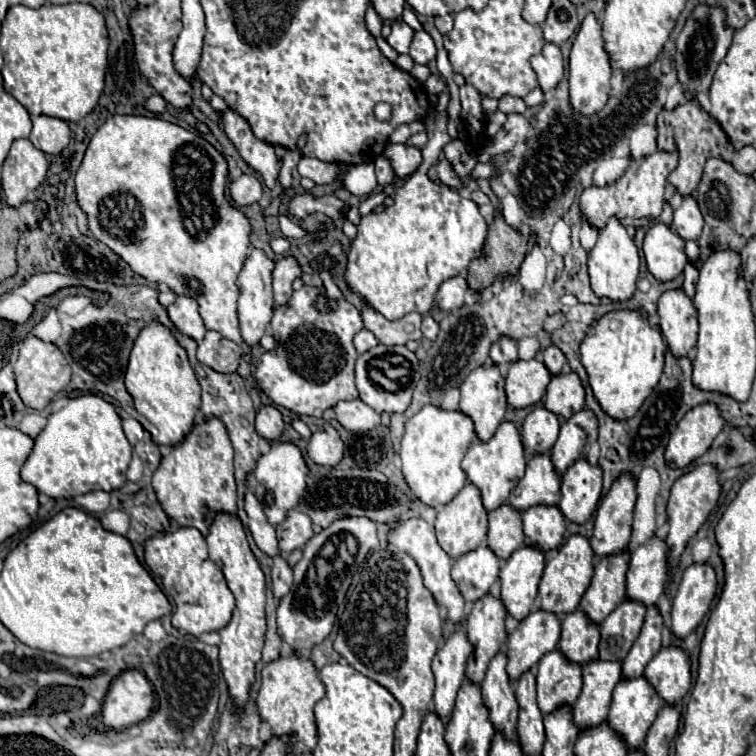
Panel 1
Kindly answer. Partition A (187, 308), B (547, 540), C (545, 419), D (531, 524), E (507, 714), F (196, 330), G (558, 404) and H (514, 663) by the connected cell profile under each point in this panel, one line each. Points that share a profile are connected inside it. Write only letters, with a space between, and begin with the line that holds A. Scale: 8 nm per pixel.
A F
B D
C
E
G
H

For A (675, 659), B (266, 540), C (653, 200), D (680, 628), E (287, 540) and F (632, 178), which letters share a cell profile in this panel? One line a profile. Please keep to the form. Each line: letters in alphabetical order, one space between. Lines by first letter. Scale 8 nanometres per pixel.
A
B
C F
D
E

